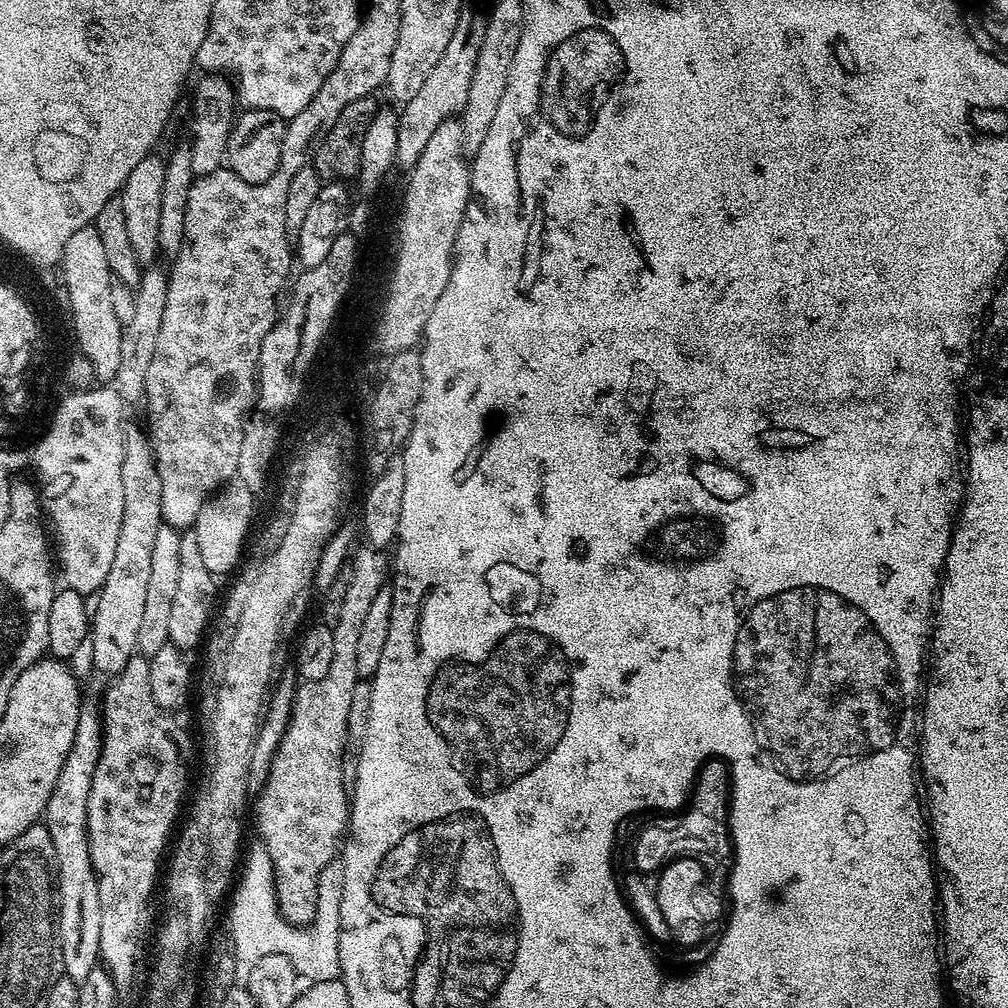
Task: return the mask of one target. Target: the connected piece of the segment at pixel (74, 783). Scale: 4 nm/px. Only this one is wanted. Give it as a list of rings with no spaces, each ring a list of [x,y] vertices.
[[[85,703],[78,714],[78,724],[74,730],[74,742],[70,752],[66,754],[66,762],[62,766],[62,774],[58,774],[58,782],[50,794],[50,802],[46,802],[42,823],[50,834],[54,854],[56,855],[56,871],[54,884],[58,889],[58,935],[60,938],[60,963],[63,975],[77,982],[83,982],[90,970],[98,966],[100,960],[100,935],[102,934],[102,906],[98,902],[98,884],[90,862],[88,849],[88,803],[90,802],[90,786],[94,778],[94,770],[98,766],[100,751],[104,745],[104,725],[99,707]]]

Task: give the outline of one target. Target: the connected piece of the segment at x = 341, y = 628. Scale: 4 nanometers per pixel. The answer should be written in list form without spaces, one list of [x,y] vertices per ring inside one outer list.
[[[363,546],[356,552],[356,556],[351,557],[353,569],[349,585],[346,586],[345,598],[342,600],[342,610],[339,611],[338,626],[332,630],[334,634],[334,662],[330,662],[330,671],[326,673],[326,678],[318,678],[317,680],[305,680],[299,686],[300,689],[296,692],[296,697],[292,700],[292,713],[288,716],[288,725],[284,728],[284,737],[280,740],[280,745],[276,748],[276,753],[272,756],[272,765],[268,768],[268,781],[264,784],[264,793],[260,796],[260,801],[255,801],[254,812],[256,808],[256,824],[260,827],[260,836],[262,839],[262,847],[267,850],[272,859],[272,870],[276,877],[276,905],[280,907],[280,914],[290,924],[297,926],[307,926],[312,923],[314,914],[316,913],[316,902],[318,894],[316,887],[318,886],[318,878],[322,874],[322,870],[327,864],[337,859],[338,853],[342,848],[342,837],[345,835],[346,829],[350,824],[350,792],[344,782],[342,774],[342,758],[344,757],[344,749],[348,744],[348,723],[346,718],[350,714],[350,697],[356,681],[361,679],[358,674],[358,666],[356,664],[356,644],[358,642],[358,630],[362,626],[363,620],[366,618],[367,612],[370,610],[370,605],[373,604],[378,590],[382,590],[390,580],[390,560],[384,557],[385,553],[379,548],[371,546]]]

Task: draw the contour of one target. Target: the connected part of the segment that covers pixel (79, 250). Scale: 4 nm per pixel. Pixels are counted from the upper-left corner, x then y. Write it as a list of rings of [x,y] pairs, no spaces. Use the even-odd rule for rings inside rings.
[[[94,226],[74,230],[74,234],[70,234],[58,268],[64,271],[62,280],[71,289],[70,306],[78,352],[90,360],[97,381],[115,381],[121,365],[123,327],[118,322],[118,314],[114,314],[114,302],[110,298],[114,283],[110,262],[106,262],[102,238],[98,238],[98,230]]]

